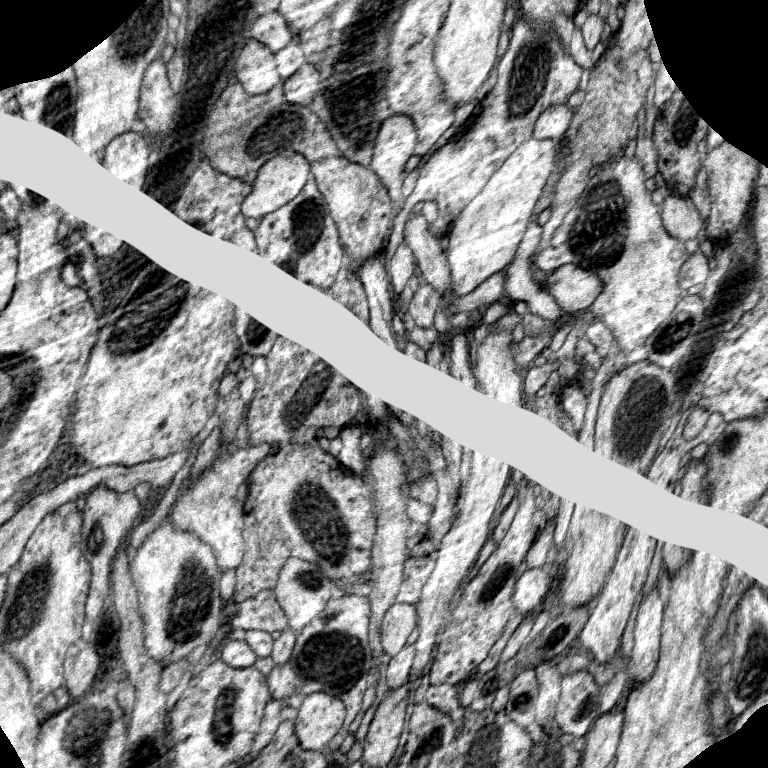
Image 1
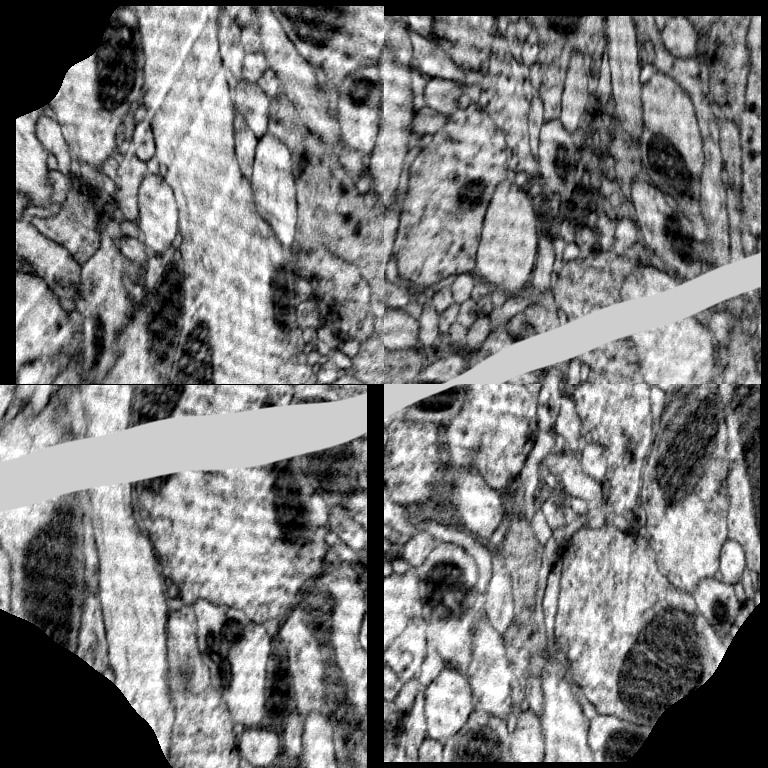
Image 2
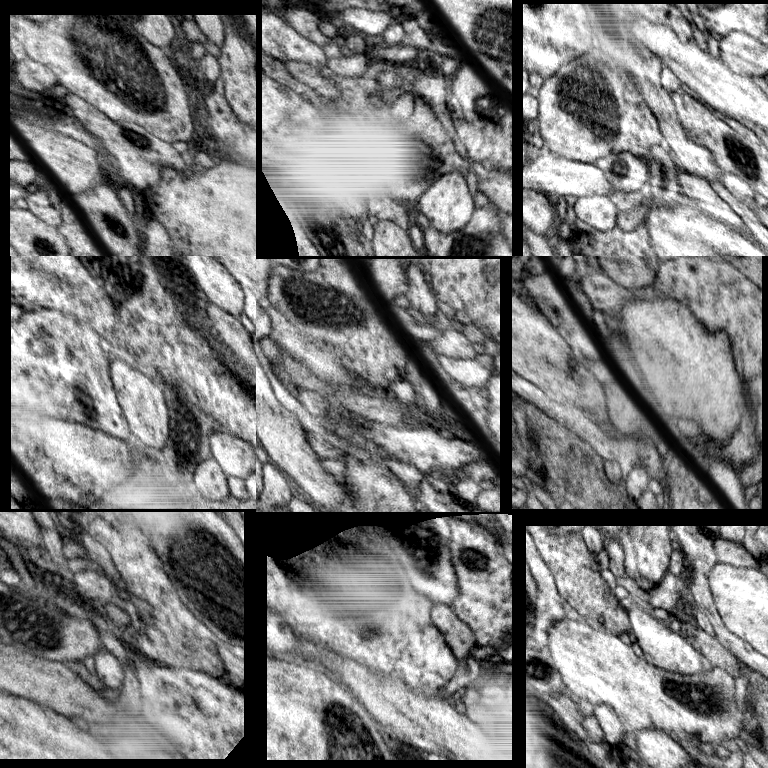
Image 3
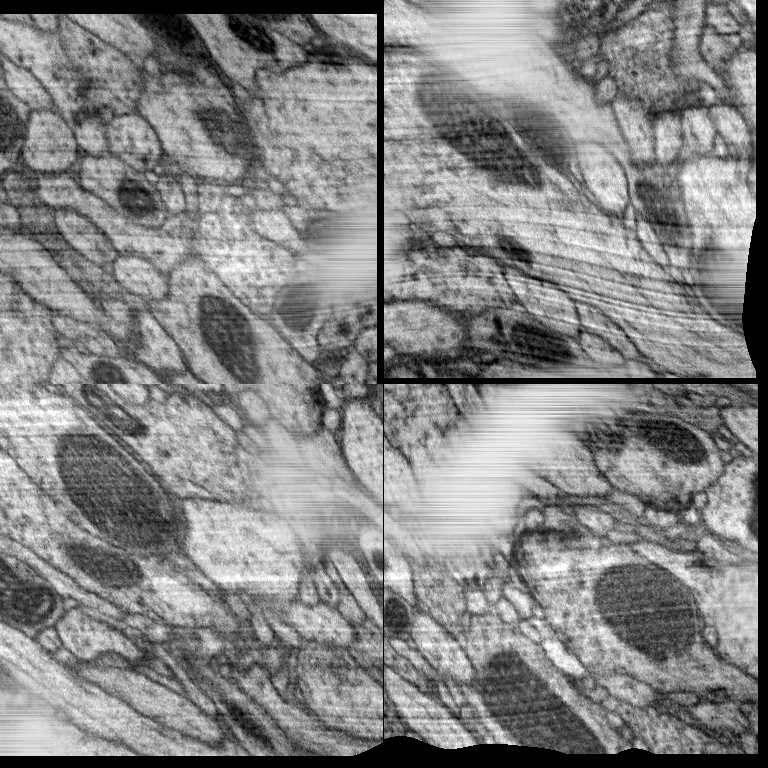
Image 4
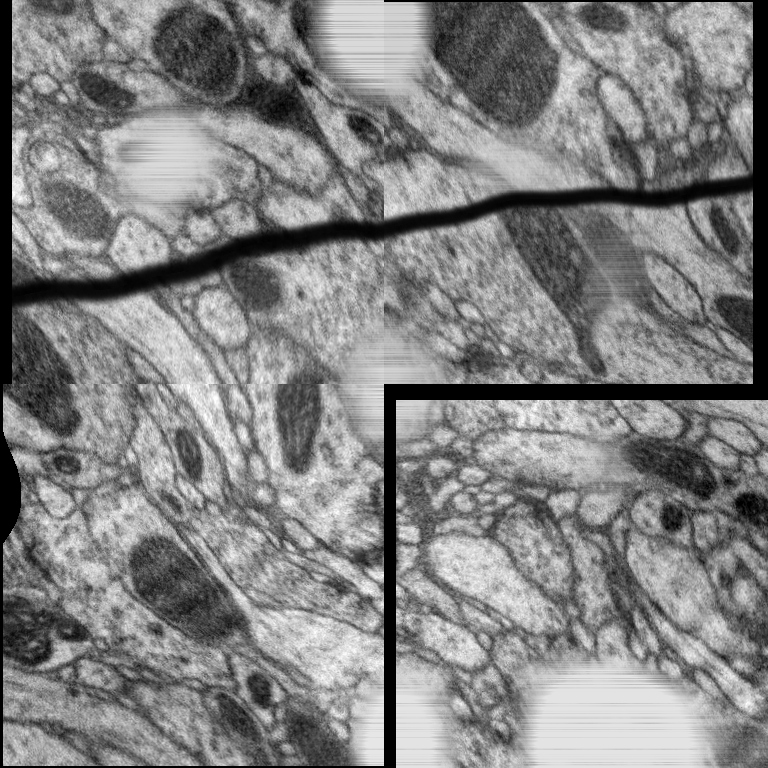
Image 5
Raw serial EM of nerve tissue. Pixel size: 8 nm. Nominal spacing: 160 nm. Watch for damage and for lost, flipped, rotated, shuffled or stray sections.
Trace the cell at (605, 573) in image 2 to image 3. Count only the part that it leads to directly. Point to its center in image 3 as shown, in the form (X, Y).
(588, 109)

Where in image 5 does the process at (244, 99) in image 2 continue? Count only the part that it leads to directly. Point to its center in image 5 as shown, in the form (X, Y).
(716, 450)

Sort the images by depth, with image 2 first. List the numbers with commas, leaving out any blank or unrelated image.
2, 4, 5, 3, 1

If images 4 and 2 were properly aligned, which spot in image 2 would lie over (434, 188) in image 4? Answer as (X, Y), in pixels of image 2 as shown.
(260, 358)

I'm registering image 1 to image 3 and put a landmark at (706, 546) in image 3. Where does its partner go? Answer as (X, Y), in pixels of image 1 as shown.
(446, 332)

